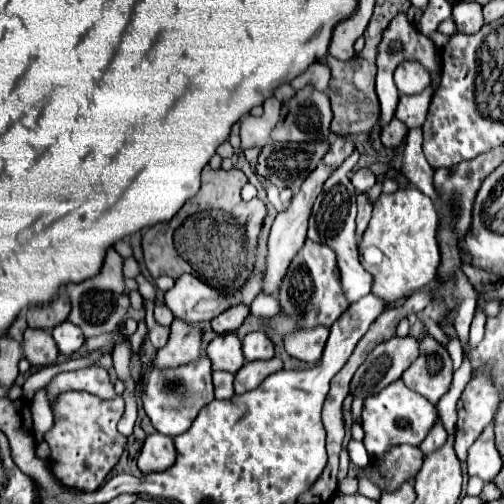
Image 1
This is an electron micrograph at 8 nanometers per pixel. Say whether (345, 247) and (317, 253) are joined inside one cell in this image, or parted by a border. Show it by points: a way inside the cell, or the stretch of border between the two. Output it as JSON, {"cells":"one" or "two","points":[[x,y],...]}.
{"cells":"two","points":[[307,239],[324,243],[336,251],[338,268],[341,272],[342,288],[346,298],[351,303]]}

